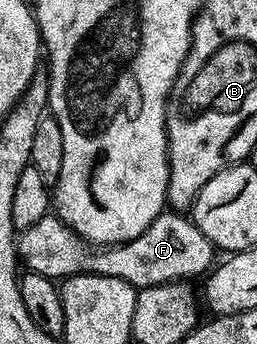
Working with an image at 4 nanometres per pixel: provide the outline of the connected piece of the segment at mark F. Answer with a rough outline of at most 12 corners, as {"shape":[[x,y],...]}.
{"shape":[[50,211],[18,233],[29,273],[93,273],[138,291],[199,278],[214,246],[159,213],[121,245],[82,240]]}

